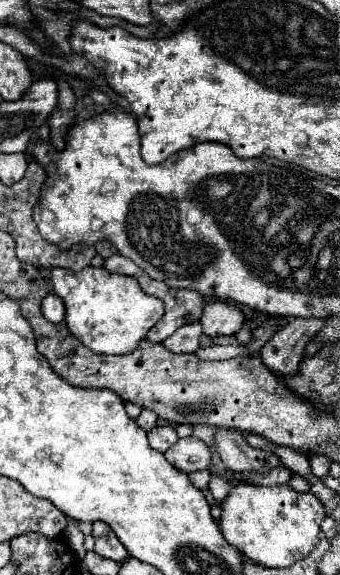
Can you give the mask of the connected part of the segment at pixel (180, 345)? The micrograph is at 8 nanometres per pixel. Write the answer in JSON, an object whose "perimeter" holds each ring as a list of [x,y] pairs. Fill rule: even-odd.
{"perimeter":[[[189,323],[189,325],[183,325],[181,329],[177,329],[173,335],[169,335],[163,345],[173,351],[173,353],[195,353],[201,345],[201,323]]]}

